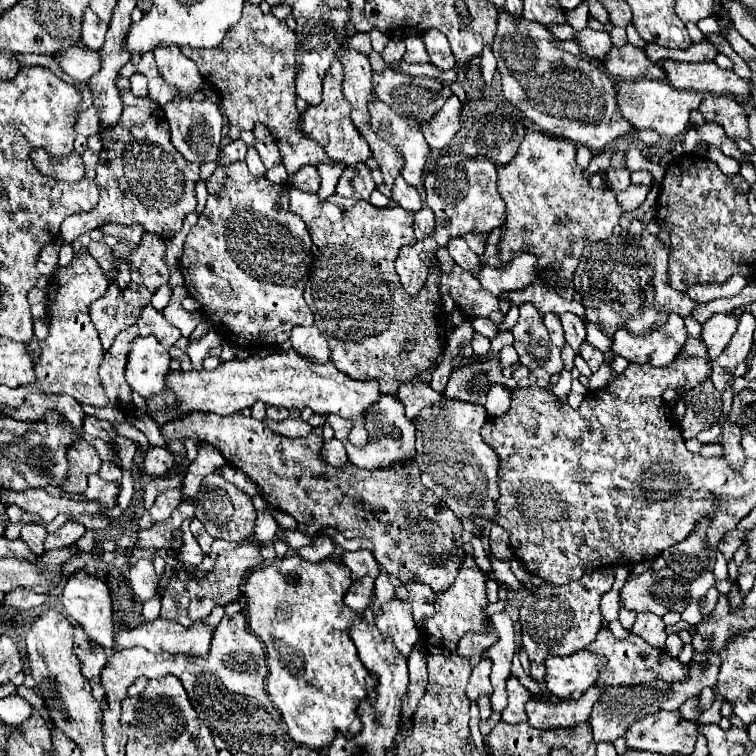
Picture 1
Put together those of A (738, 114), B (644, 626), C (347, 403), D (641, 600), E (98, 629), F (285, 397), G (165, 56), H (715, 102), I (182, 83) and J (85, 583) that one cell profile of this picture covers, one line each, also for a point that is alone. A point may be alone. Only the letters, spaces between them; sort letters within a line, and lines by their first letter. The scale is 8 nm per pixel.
A H
B
C F
D
E J
G I

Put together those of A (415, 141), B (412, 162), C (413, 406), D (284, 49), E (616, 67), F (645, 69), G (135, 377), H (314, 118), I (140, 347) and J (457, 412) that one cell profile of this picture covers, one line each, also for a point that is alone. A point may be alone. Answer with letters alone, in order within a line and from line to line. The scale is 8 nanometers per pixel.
A B
C
D
E F
G I
H
J

